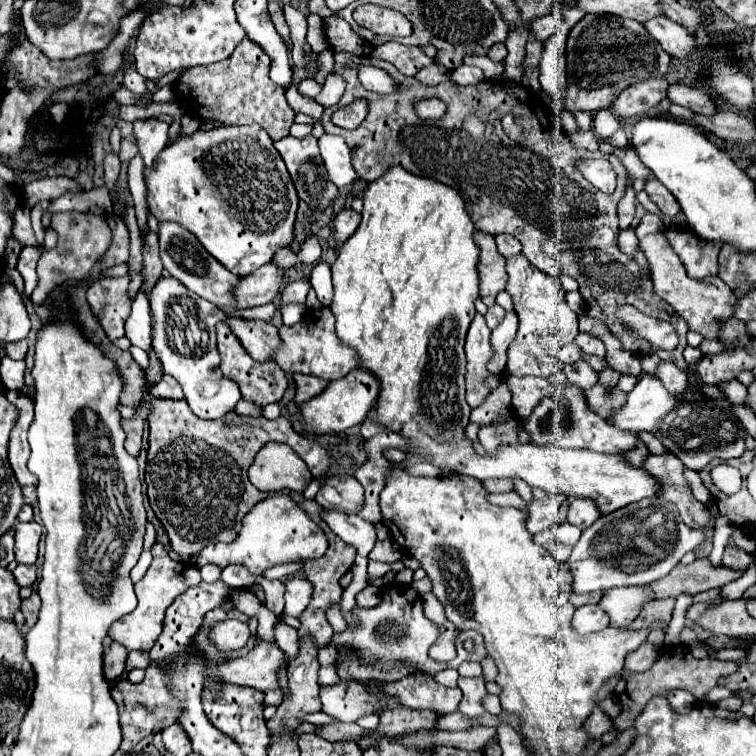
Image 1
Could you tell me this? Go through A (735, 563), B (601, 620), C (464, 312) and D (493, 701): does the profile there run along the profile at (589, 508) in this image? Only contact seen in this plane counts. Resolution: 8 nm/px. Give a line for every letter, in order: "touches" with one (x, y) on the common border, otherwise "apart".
A: apart
B: apart
C: touches (591, 499)
D: apart

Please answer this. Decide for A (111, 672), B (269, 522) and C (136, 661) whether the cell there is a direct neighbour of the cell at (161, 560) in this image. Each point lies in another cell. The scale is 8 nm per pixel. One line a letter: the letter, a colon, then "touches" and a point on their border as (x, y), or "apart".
A: touches (120, 645)
B: touches (194, 565)
C: touches (138, 650)

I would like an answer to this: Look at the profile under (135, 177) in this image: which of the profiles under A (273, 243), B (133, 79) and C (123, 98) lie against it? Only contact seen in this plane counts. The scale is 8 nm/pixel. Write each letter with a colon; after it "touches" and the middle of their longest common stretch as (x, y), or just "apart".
A: touches (145, 189)
B: apart
C: apart

